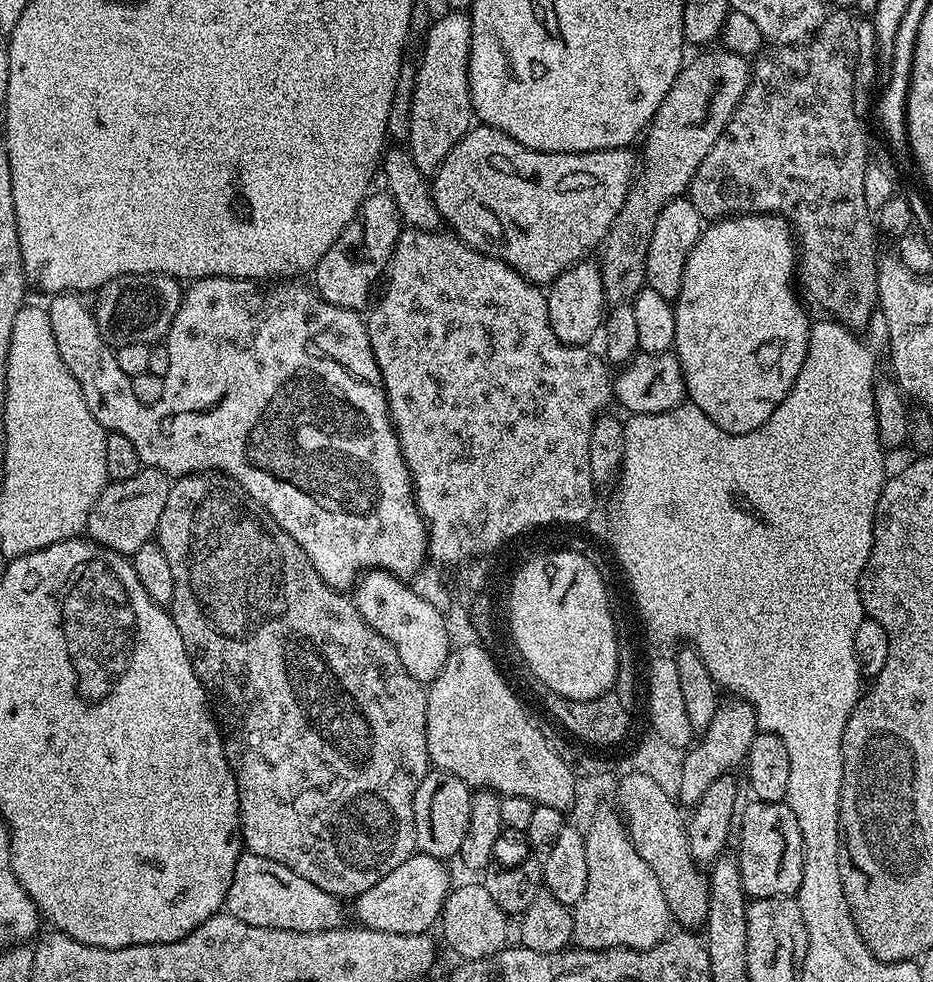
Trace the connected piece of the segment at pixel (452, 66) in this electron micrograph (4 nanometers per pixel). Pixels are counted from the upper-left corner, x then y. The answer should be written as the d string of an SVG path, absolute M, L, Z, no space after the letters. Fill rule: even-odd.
M450 10L444 17L432 20L426 30L428 38L425 40L424 53L419 53L418 63L416 66L416 81L414 82L414 106L410 106L410 134L406 141L408 152L414 158L414 162L418 166L418 170L422 170L425 174L434 174L442 166L442 162L446 158L446 154L450 154L450 150L454 150L454 146L466 133L474 126L474 113L472 111L472 94L470 78L468 77L468 67L470 66L470 52L472 50L472 18L467 11Z

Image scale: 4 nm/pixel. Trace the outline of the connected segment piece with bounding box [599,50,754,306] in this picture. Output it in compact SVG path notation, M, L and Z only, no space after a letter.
M712 50L701 51L704 52L701 56L696 56L693 60L691 57L681 68L674 86L662 100L662 106L658 106L651 124L646 129L648 141L645 142L644 148L648 151L648 161L645 164L643 161L642 171L635 177L628 198L622 210L618 212L618 218L614 218L614 226L609 230L602 245L604 260L602 259L599 265L604 282L604 294L609 305L615 306L631 301L640 293L640 289L645 287L648 279L646 258L650 254L650 242L654 238L654 230L658 226L664 207L671 200L679 200L687 193L694 174L698 174L698 166L702 166L702 160L706 158L706 154L710 154L714 142L718 142L718 138L728 129L728 123L732 121L736 109L743 105L748 85L752 83L754 68L749 57L727 50L708 51Z

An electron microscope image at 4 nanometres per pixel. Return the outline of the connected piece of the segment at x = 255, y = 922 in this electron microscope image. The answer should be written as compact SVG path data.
M244 850L234 866L234 878L230 878L226 912L250 926L317 932L341 927L344 908L340 904L341 897L314 886L314 882L306 882L302 874L294 874L294 870L270 858Z

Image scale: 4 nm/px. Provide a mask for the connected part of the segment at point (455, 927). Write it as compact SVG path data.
M483 883L476 884L460 884L449 891L444 908L440 911L438 921L439 927L444 927L444 940L460 955L461 961L477 960L478 958L486 958L490 954L502 951L509 943L508 940L508 920L509 913L503 912L498 906L498 902L494 902L494 898L490 898L490 890L486 890Z

